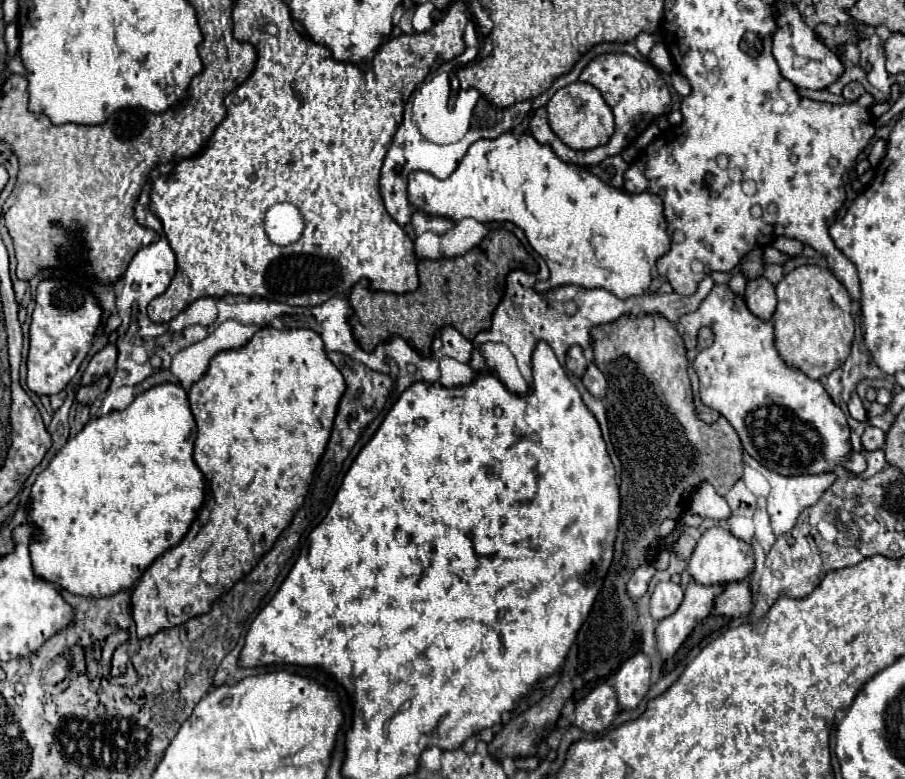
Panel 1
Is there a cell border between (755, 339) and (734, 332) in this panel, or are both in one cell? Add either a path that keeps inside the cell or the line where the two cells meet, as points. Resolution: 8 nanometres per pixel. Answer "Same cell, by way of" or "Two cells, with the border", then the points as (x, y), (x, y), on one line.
Same cell, by way of (743, 341)

